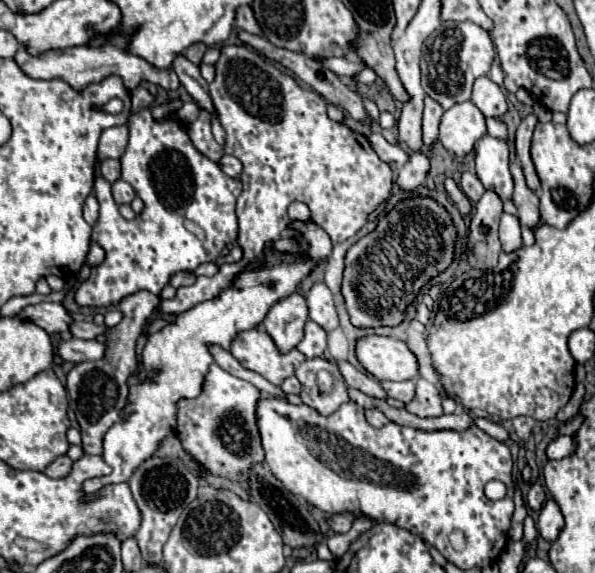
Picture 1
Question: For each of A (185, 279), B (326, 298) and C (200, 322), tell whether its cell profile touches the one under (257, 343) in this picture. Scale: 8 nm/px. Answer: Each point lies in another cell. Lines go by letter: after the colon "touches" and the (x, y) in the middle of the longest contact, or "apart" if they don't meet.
A: apart
B: apart
C: touches (241, 331)

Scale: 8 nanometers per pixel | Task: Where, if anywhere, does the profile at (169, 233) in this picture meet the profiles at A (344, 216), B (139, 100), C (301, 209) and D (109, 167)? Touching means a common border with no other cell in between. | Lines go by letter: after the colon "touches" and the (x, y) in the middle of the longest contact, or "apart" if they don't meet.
A: touches (235, 209)
B: touches (141, 108)
C: apart
D: touches (106, 180)

